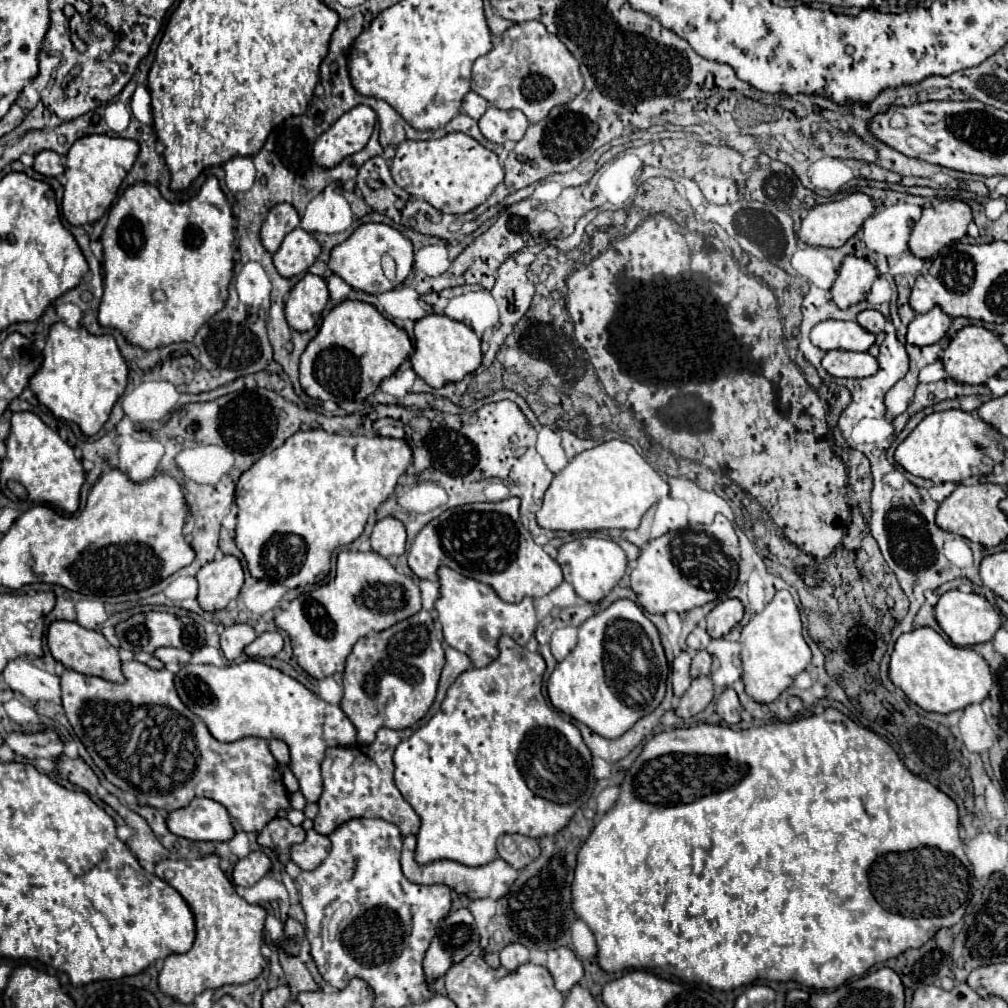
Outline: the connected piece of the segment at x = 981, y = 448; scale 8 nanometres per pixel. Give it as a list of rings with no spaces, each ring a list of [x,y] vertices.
[[[942,410],[928,414],[910,436],[896,448],[896,462],[910,474],[932,482],[962,482],[970,476],[984,476],[1004,460],[1002,436],[996,428],[972,412]]]

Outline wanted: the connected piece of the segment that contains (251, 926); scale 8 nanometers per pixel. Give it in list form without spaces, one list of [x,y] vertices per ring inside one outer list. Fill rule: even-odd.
[[[210,854],[194,860],[160,860],[156,864],[156,876],[164,878],[166,870],[176,872],[170,884],[176,886],[194,912],[196,940],[188,952],[170,954],[164,960],[164,968],[158,976],[160,990],[182,1004],[192,1004],[192,998],[206,988],[214,990],[226,984],[246,984],[260,976],[266,966],[266,958],[260,952],[266,910],[248,904],[236,894],[236,888],[220,868],[220,858]]]

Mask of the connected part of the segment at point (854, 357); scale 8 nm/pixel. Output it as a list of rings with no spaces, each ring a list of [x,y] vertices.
[[[832,350],[824,356],[822,366],[828,374],[838,378],[866,378],[878,372],[878,360],[868,352]]]

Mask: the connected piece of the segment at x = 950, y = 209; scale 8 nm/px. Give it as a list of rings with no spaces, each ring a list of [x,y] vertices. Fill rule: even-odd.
[[[956,198],[924,206],[922,216],[910,234],[910,252],[922,260],[928,260],[946,244],[962,238],[970,220],[970,206]]]

